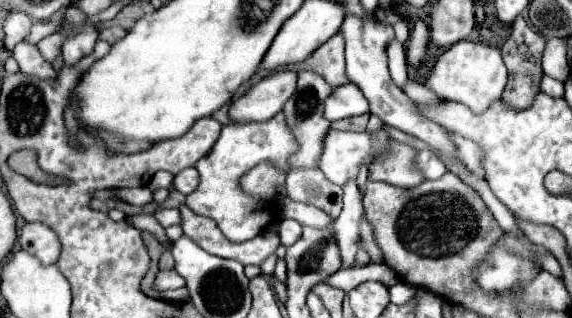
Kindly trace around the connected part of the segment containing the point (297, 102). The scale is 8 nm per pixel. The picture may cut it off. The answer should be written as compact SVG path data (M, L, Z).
M298 70L298 82L296 82L296 92L292 94L292 98L284 104L284 114L286 114L286 122L290 124L290 130L294 132L300 150L294 156L294 160L290 160L292 168L316 168L318 156L322 152L322 136L326 132L326 128L330 128L330 122L322 116L322 108L324 108L324 100L326 96L332 92L332 86L314 70Z

